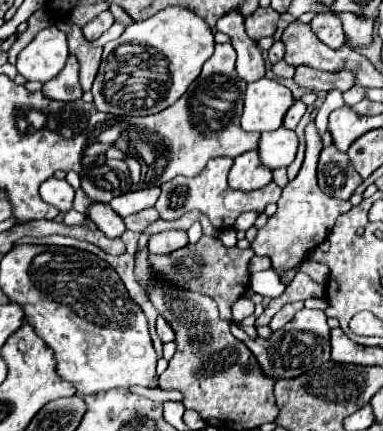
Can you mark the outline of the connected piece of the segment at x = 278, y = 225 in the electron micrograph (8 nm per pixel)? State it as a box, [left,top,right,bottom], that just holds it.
[251,121,353,277]

